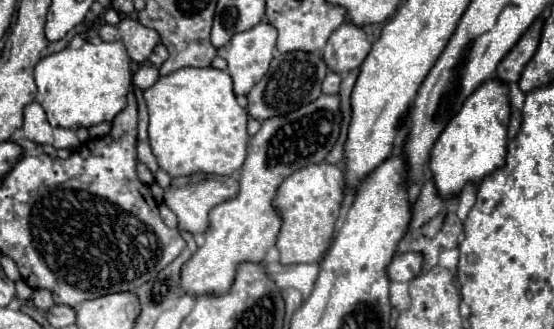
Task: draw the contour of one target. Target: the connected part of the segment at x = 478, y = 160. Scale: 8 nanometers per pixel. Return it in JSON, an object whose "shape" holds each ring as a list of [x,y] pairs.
{"shape":[[[490,78],[482,82],[466,98],[458,114],[448,122],[446,130],[438,136],[438,142],[430,154],[430,168],[434,174],[434,182],[438,194],[450,198],[460,194],[466,182],[478,182],[486,174],[504,166],[506,156],[506,128],[510,122],[510,90],[504,82]]]}

